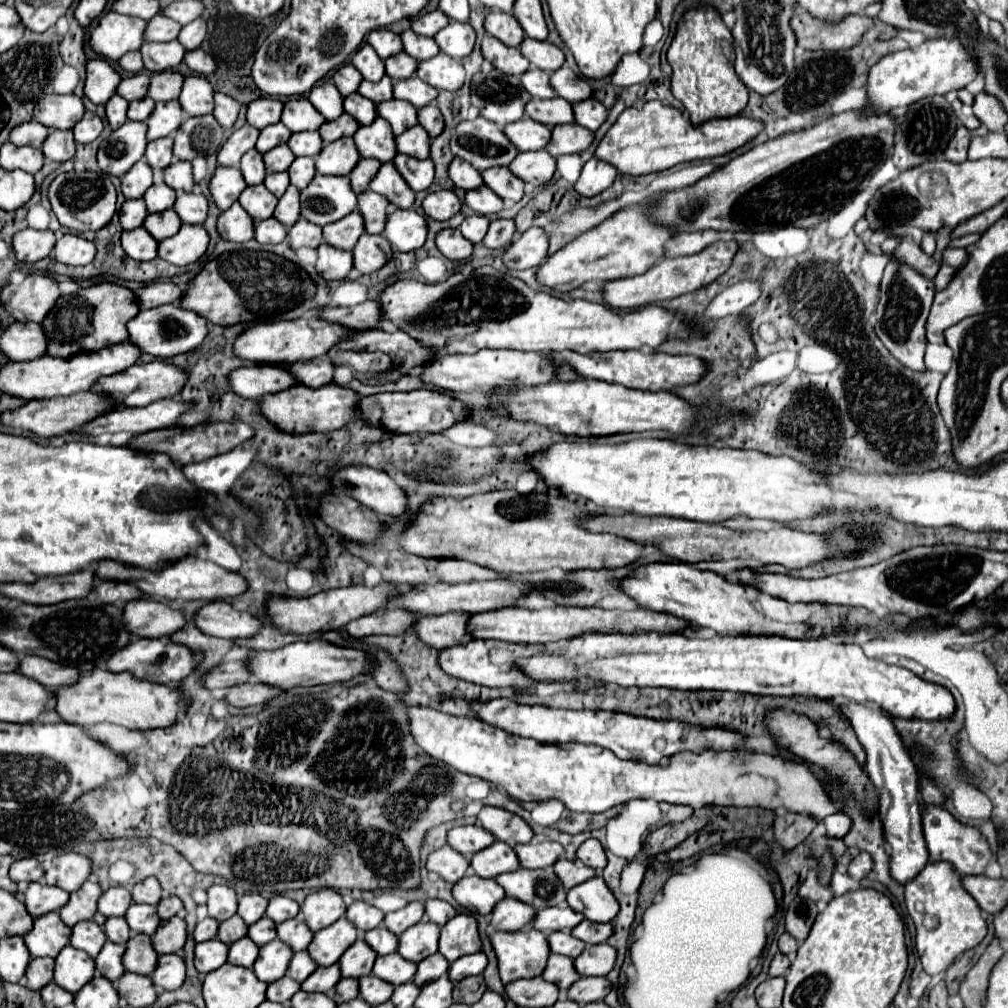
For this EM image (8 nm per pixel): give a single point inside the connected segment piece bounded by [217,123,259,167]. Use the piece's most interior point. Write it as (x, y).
(243, 139)

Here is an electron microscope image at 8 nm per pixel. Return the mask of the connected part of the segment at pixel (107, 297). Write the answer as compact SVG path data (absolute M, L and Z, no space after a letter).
M97 283L87 289L81 289L75 295L63 295L57 299L55 307L41 321L41 329L47 337L49 357L69 359L79 353L99 351L103 347L121 343L127 339L127 321L135 317L139 307L135 305L135 295L131 289L115 283Z

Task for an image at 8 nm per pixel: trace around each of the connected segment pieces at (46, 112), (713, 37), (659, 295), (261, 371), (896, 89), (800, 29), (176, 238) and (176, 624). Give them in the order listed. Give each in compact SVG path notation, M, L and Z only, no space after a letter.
M45 95L33 111L33 119L49 129L71 129L85 107L77 95Z
M703 7L685 13L677 25L675 39L667 51L667 61L673 67L671 91L685 105L691 125L697 127L709 119L741 115L747 105L747 87L735 77L733 59L725 53L733 49L731 31L723 25L715 9Z
M717 241L695 255L663 259L657 265L653 265L649 271L645 271L643 275L615 279L615 281L605 283L601 289L603 301L611 309L639 309L639 307L645 307L645 305L651 305L657 301L665 301L665 299L673 299L673 297L691 293L691 291L715 281L719 275L723 275L729 269L731 257L735 255L735 251L737 251L735 241Z
M249 365L233 369L227 377L229 387L243 399L261 399L267 393L279 393L295 385L295 379L279 365Z
M931 39L917 49L905 49L883 57L869 71L869 103L871 111L883 113L895 107L909 108L912 104L933 97L947 95L949 91L959 91L967 87L977 77L977 67L971 53L955 39Z
M803 11L791 17L791 29L797 45L803 49L847 49L859 43L861 35L873 25L875 21L867 15L845 17L839 25L823 25L823 21L813 21L813 17Z
M181 225L173 237L159 241L157 255L173 265L189 265L205 253L207 243L209 235L203 225Z
M139 597L123 607L125 627L133 637L167 637L183 627L185 619L165 603Z

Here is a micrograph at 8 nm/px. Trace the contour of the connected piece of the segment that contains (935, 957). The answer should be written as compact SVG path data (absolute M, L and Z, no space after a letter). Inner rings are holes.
M929 861L923 873L919 873L911 885L905 885L905 907L917 929L915 947L921 965L931 977L943 973L957 955L973 949L987 935L987 925L981 917L979 905L961 887L959 875L951 869L951 865L935 865ZM915 903L921 903L923 907L917 909Z

